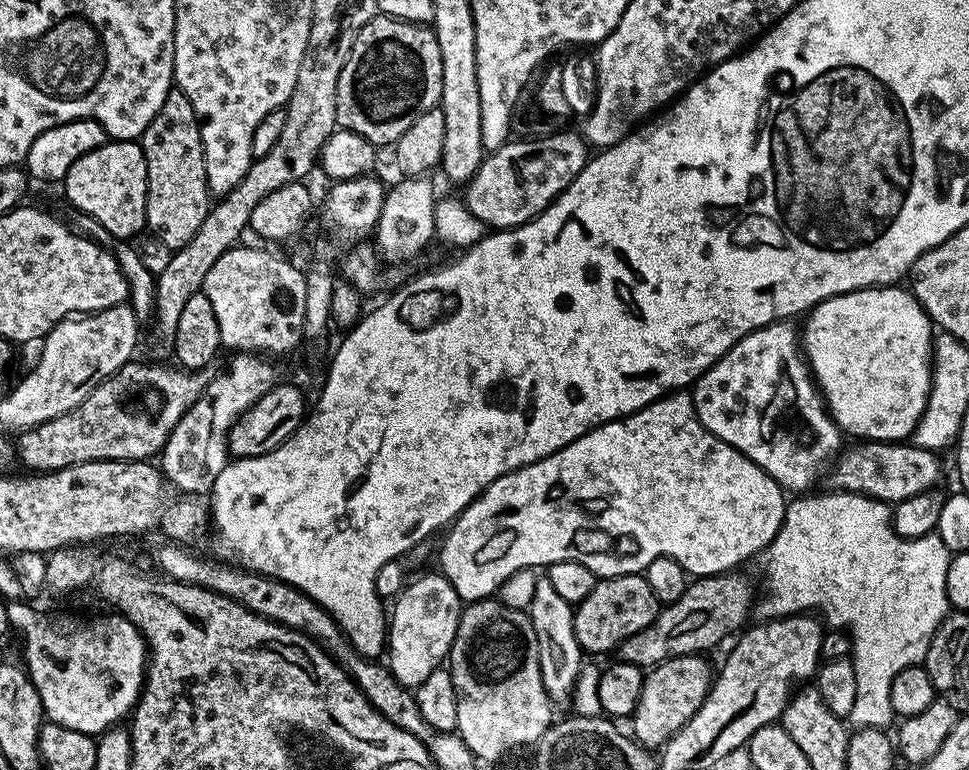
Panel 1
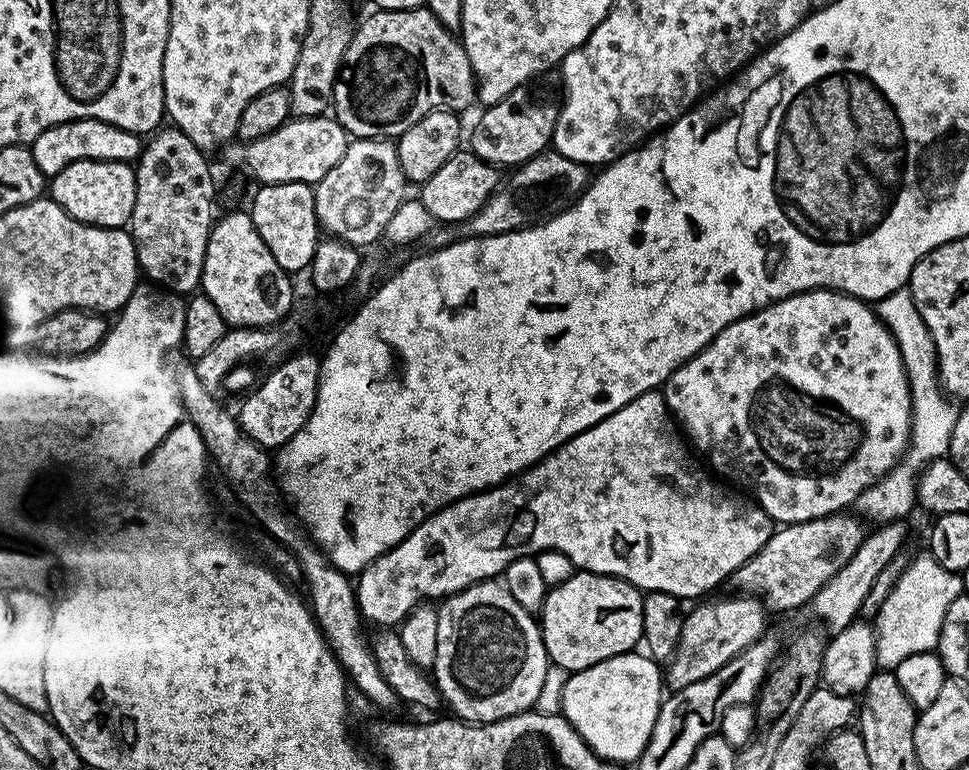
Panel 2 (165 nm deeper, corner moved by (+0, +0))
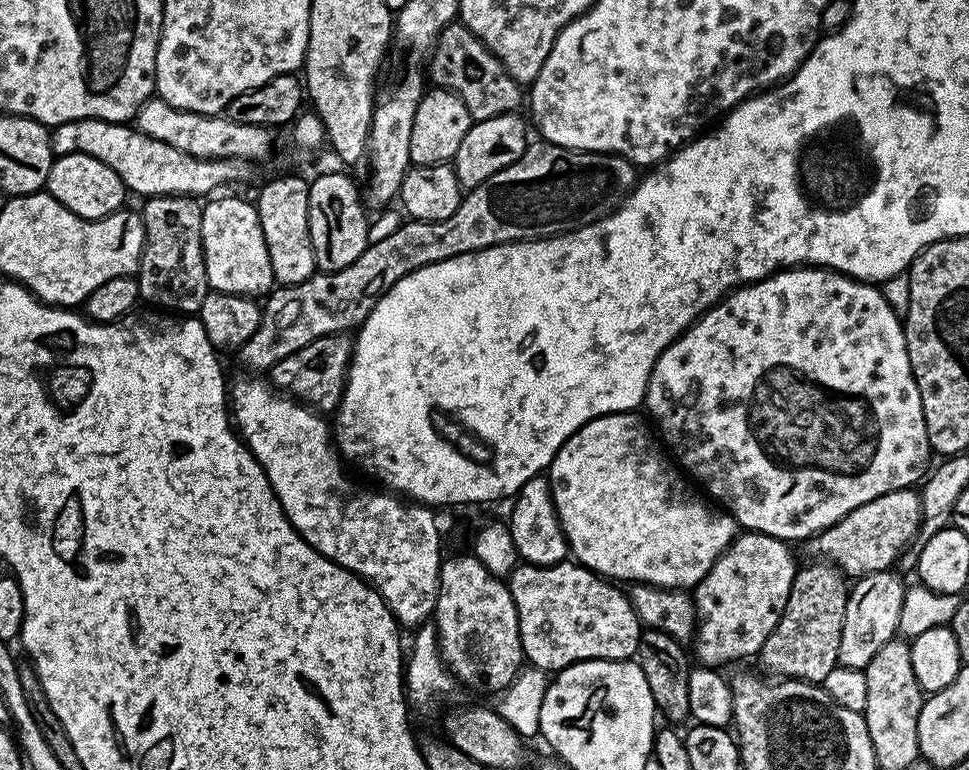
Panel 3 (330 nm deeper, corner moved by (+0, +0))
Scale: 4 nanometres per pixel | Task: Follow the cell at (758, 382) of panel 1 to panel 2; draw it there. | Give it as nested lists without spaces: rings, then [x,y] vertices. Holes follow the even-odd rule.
[[[800,292],[797,296],[777,300],[760,311],[753,312],[751,316],[736,320],[730,326],[726,326],[726,330],[722,330],[722,334],[714,337],[694,358],[690,358],[681,368],[674,369],[662,386],[662,391],[666,398],[666,406],[672,412],[672,419],[682,429],[691,447],[697,453],[705,452],[709,460],[707,463],[717,473],[725,472],[726,475],[741,480],[753,492],[749,493],[756,503],[760,504],[769,518],[780,526],[821,520],[823,516],[843,513],[847,509],[844,508],[847,504],[848,507],[855,505],[856,499],[871,484],[881,480],[904,459],[912,435],[912,395],[908,389],[908,375],[898,346],[888,333],[887,326],[865,301],[857,300],[854,296],[846,296],[843,292]]]

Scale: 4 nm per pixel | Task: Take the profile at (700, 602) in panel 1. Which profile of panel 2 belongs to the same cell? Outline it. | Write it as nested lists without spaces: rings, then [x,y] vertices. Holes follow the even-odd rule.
[[[848,515],[823,516],[821,520],[777,527],[766,546],[736,571],[735,591],[759,598],[769,613],[808,606],[818,590],[854,558],[854,550],[864,540],[865,525],[855,515]]]

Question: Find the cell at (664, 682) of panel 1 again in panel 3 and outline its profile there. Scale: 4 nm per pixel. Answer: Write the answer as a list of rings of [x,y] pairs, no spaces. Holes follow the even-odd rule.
[[[741,531],[733,540],[728,551],[723,552],[710,566],[707,574],[696,583],[694,599],[696,601],[696,656],[706,668],[719,669],[720,664],[728,664],[731,660],[744,660],[747,656],[755,657],[760,647],[770,638],[774,626],[778,626],[778,618],[782,618],[786,602],[790,598],[790,586],[796,577],[798,562],[785,541],[761,532]]]

